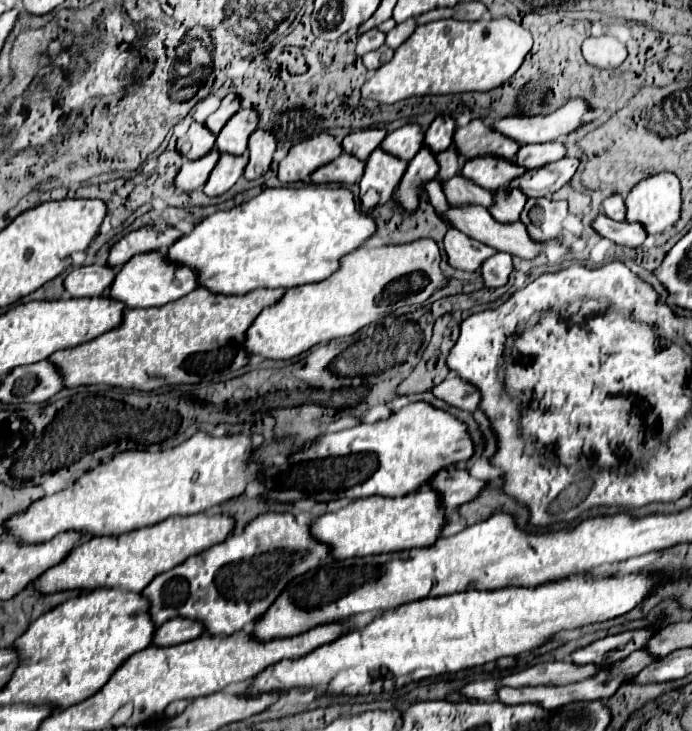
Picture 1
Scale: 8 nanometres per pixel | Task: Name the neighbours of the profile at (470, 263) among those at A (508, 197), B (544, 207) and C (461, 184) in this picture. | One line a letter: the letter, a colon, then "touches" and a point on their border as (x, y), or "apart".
A: apart
B: apart
C: apart

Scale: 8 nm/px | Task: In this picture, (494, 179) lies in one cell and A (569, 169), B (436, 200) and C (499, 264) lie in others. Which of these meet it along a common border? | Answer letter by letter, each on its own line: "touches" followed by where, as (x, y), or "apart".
A: touches (516, 177)
B: apart
C: apart

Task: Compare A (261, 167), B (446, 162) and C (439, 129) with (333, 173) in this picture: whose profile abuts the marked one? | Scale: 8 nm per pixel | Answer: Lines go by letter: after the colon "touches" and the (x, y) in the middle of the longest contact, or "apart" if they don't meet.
A: apart
B: apart
C: apart

